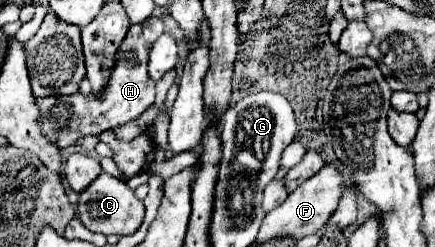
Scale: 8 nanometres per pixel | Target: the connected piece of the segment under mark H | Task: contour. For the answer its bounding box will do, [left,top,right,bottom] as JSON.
[35,18,165,148]

